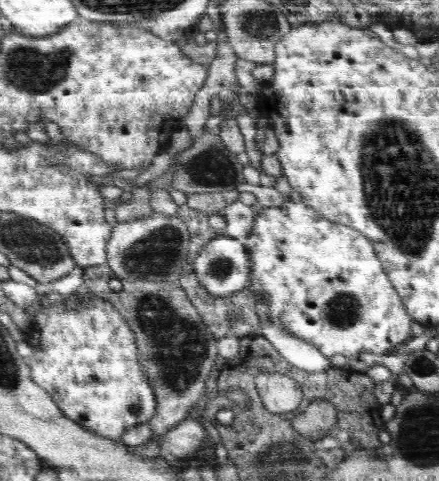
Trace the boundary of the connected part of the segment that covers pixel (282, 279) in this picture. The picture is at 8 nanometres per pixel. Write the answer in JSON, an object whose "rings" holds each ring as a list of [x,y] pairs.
{"rings":[[[287,199],[282,206],[264,208],[257,215],[252,232],[242,240],[250,259],[248,289],[252,288],[255,300],[264,297],[270,305],[270,323],[286,329],[332,358],[335,354],[352,357],[360,352],[389,354],[412,338],[412,319],[404,308],[388,275],[384,272],[372,243],[354,228],[332,223],[303,202]]]}

